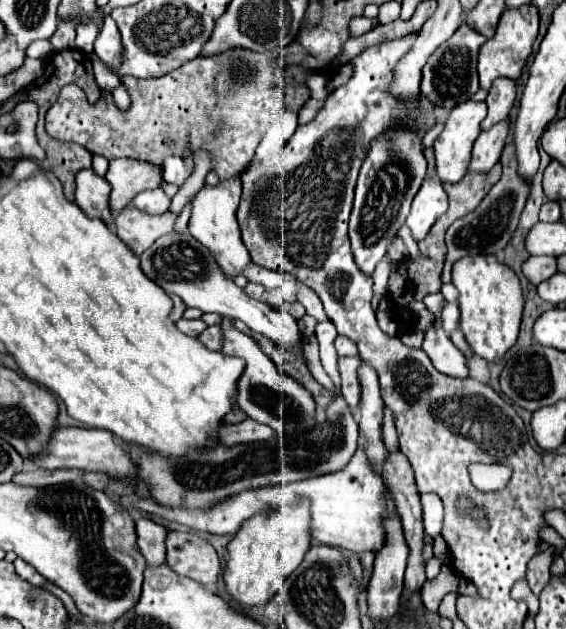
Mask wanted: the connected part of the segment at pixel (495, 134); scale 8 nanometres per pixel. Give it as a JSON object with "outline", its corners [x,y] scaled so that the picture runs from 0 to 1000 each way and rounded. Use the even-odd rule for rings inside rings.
{"outline":[[[885,192],[864,208],[853,208],[839,231],[836,231],[836,246],[829,259],[829,272],[836,275],[860,275],[885,250],[885,240],[892,234],[892,218],[896,218],[899,196]]]}

